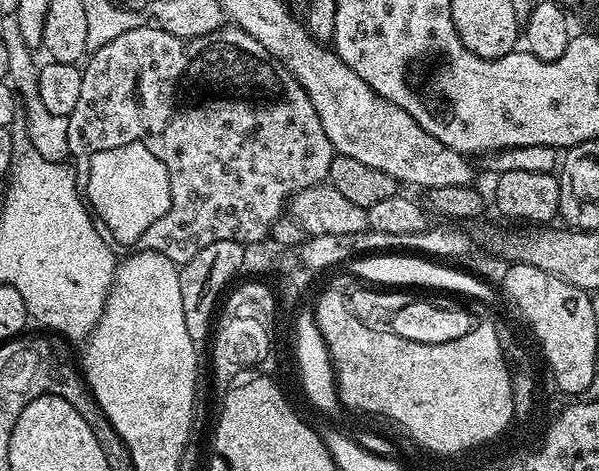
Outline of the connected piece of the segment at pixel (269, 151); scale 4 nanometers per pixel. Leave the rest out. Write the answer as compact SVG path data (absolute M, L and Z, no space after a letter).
M140 25L121 33L121 37L113 37L109 45L101 45L96 51L90 52L82 64L81 70L81 98L73 108L73 113L66 116L68 121L68 149L72 156L86 157L93 153L101 153L112 149L111 147L123 147L119 149L141 149L141 153L147 157L155 157L155 161L163 167L165 179L167 179L167 209L157 215L147 227L153 227L151 231L145 227L141 233L133 239L119 239L113 233L113 227L105 221L101 209L90 211L93 225L97 233L101 233L101 241L109 245L116 253L134 253L136 251L156 251L169 261L177 265L188 263L205 245L213 245L213 241L237 241L241 244L259 243L266 240L271 233L271 226L278 218L285 215L285 208L290 204L291 199L298 191L304 191L310 187L315 187L324 182L330 173L330 163L335 158L335 150L325 137L325 128L321 125L321 117L317 117L317 109L313 109L313 101L309 101L309 93L301 89L301 85L293 77L293 73L284 63L279 63L272 55L261 53L261 48L257 40L249 37L241 28L234 25L224 25L218 31L193 37L192 39L182 39L173 37L173 33L165 33L161 28L154 25Z

